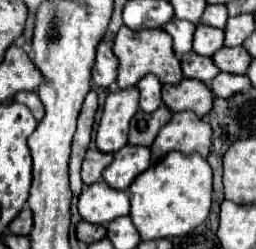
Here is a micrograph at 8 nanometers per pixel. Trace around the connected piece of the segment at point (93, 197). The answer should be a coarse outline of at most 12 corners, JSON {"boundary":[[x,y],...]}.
{"boundary":[[105,182],[85,186],[79,214],[107,226],[127,216],[127,192]]}

